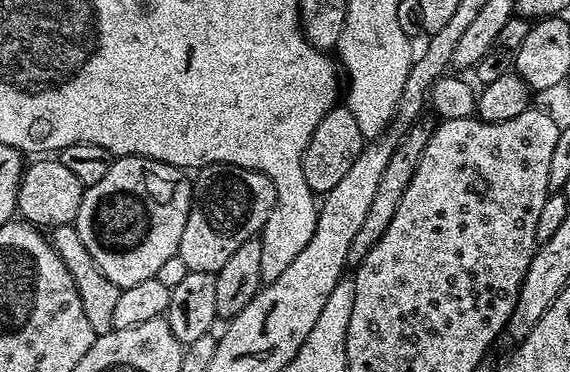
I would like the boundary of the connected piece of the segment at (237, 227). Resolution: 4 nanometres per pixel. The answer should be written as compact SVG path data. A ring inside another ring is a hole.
M209 163L196 175L191 183L193 200L177 254L189 271L215 273L243 241L260 236L267 217L271 217L271 209L275 209L275 185L263 173L226 163Z

